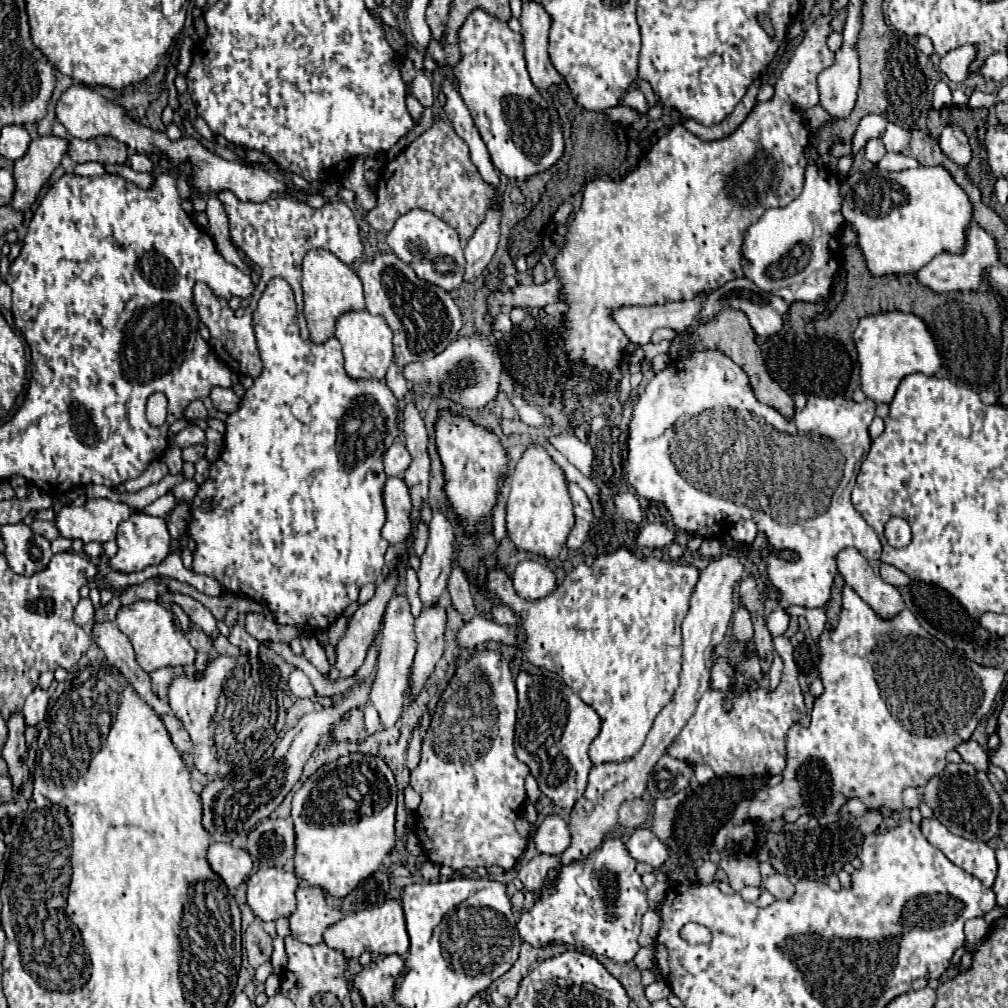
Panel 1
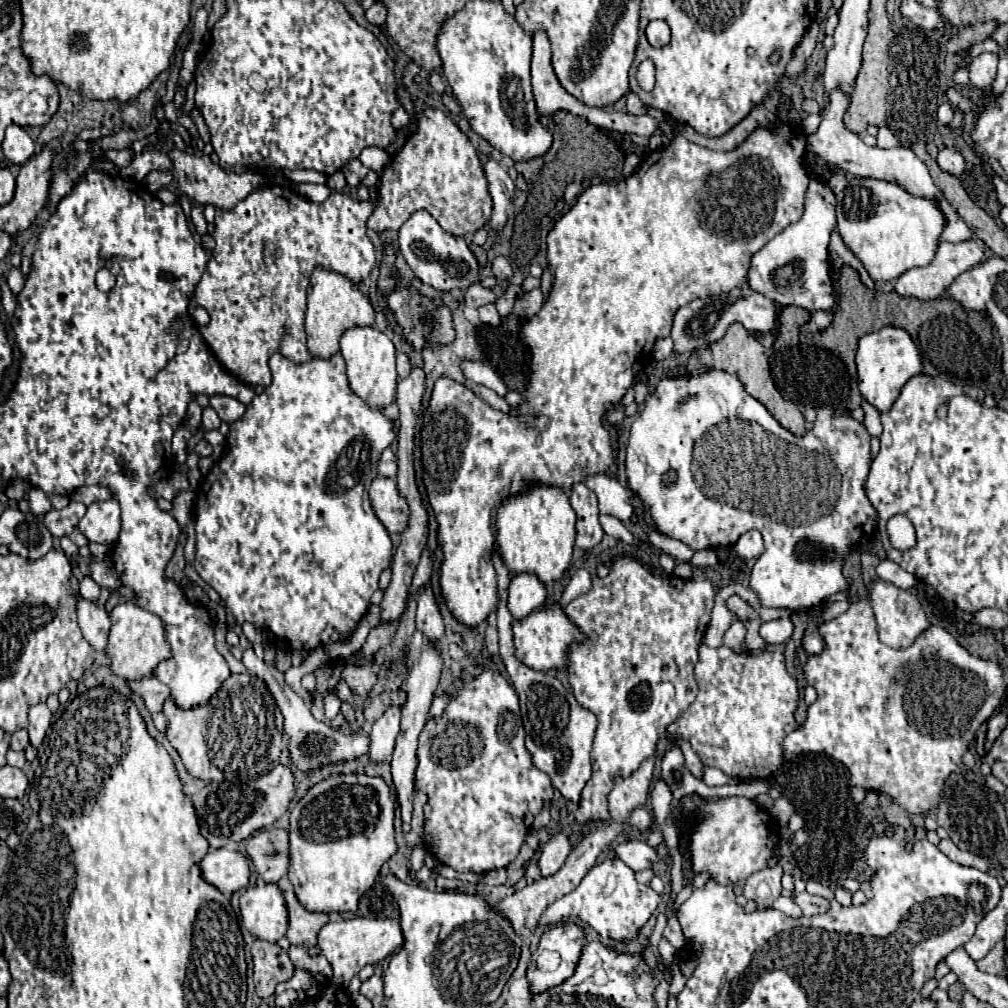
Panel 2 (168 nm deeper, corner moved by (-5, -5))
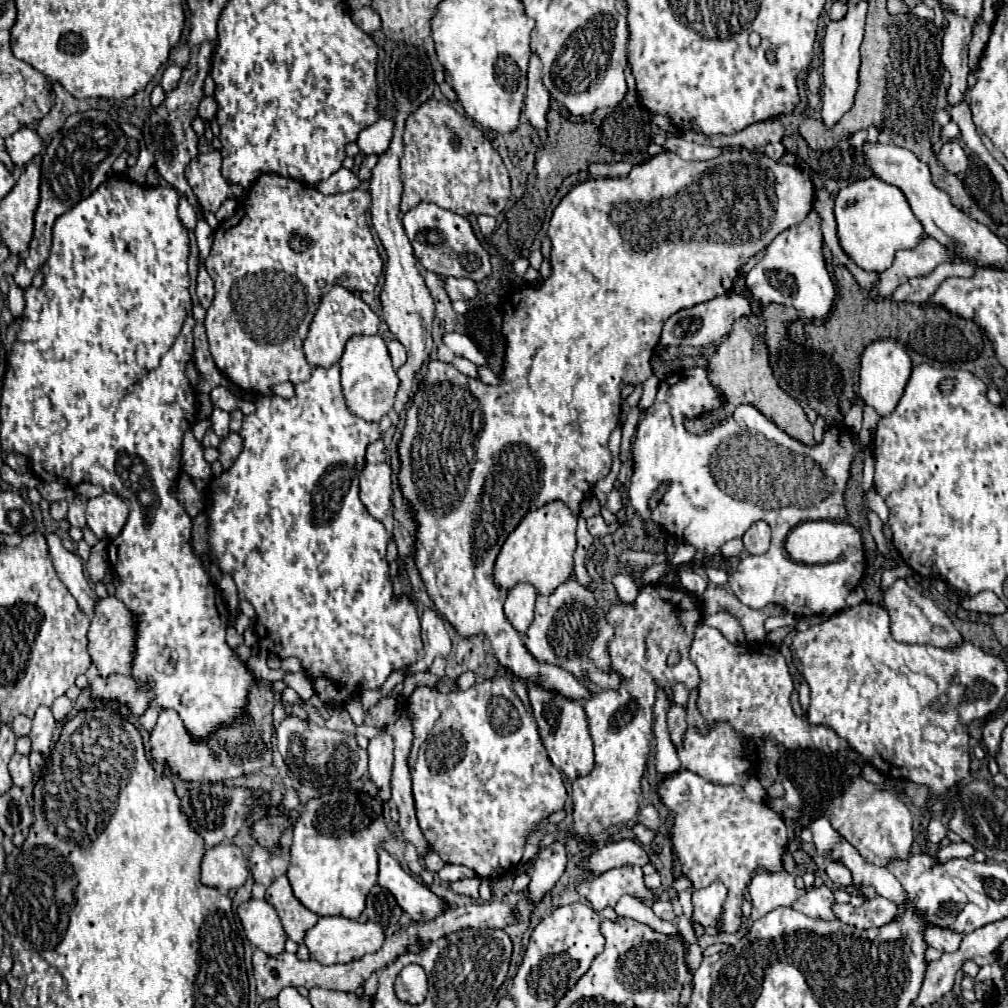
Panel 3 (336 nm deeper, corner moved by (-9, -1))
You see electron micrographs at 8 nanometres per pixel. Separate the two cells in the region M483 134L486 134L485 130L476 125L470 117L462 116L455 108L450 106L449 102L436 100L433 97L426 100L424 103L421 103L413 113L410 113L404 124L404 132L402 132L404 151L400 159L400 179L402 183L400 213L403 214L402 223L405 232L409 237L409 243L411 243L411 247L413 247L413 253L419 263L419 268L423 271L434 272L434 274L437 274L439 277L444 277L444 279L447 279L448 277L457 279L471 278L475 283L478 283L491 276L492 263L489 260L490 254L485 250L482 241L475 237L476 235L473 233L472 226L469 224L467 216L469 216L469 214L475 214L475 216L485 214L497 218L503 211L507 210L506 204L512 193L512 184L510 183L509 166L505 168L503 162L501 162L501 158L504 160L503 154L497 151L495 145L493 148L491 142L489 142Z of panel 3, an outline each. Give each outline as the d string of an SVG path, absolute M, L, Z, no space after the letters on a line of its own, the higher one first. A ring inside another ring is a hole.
M431 97L413 113L410 113L404 124L402 143L404 151L400 159L400 179L402 183L402 198L400 213L405 215L419 202L431 202L439 208L450 210L460 216L487 216L498 217L506 209L506 204L512 193L509 166L505 168L501 158L503 154L497 151L496 146L483 136L485 130L481 129L470 117L462 116L449 102L436 100Z
M419 202L402 217L405 232L421 270L434 272L444 279L471 278L475 283L491 276L490 254L485 250L482 241L475 237L466 216L439 208L431 202Z

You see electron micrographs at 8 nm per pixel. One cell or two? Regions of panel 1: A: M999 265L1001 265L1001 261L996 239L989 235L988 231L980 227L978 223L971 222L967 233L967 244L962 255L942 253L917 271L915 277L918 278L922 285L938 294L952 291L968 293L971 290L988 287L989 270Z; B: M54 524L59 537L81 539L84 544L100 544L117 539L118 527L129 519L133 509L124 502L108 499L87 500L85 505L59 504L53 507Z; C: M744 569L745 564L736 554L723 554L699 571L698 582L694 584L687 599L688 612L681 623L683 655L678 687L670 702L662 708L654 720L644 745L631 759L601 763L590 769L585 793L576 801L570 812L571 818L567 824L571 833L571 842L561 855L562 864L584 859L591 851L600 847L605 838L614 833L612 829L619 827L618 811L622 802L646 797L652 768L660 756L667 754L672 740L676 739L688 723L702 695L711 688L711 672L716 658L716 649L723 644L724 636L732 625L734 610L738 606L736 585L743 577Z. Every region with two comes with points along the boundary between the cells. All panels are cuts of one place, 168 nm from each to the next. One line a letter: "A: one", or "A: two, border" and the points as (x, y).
A: one
B: one
C: one

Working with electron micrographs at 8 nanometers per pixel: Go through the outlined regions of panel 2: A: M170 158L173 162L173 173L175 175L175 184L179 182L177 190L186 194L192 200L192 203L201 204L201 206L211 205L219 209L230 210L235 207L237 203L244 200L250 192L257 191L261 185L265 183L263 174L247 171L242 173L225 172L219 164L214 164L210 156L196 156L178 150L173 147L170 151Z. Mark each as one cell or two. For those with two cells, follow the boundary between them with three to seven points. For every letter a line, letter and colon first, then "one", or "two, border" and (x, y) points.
A: one

